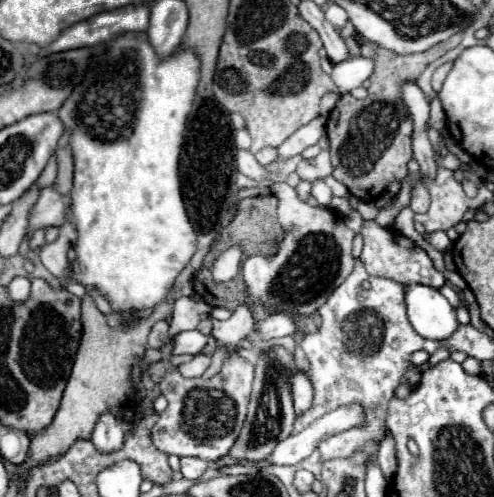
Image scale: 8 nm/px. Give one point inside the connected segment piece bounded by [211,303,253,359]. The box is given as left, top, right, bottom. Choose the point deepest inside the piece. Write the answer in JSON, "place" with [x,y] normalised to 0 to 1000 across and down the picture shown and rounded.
{"place":[466,670]}

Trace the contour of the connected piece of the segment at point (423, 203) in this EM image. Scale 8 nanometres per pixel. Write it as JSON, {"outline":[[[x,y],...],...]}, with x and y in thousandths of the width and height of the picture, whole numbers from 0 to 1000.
{"outline":[[[856,368],[840,372],[836,396],[832,396],[832,421],[836,421],[836,429],[860,429],[864,425],[864,408],[868,408],[868,388],[864,388],[860,372]]]}

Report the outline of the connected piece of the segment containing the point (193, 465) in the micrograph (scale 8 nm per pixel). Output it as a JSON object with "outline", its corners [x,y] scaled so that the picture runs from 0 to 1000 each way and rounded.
{"outline":[[[370,920],[366,924],[366,952],[383,968],[403,968],[407,956],[419,948],[419,940],[423,940],[423,932],[411,924],[399,924],[399,920]]]}

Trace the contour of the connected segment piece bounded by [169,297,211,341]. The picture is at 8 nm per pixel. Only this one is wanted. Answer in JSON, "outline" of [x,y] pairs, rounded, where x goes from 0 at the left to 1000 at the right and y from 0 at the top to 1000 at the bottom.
{"outline":[[[366,598],[354,606],[354,626],[350,642],[342,646],[342,686],[379,662],[395,662],[407,642],[419,642],[425,636],[427,616],[415,606],[395,606],[387,598]]]}

